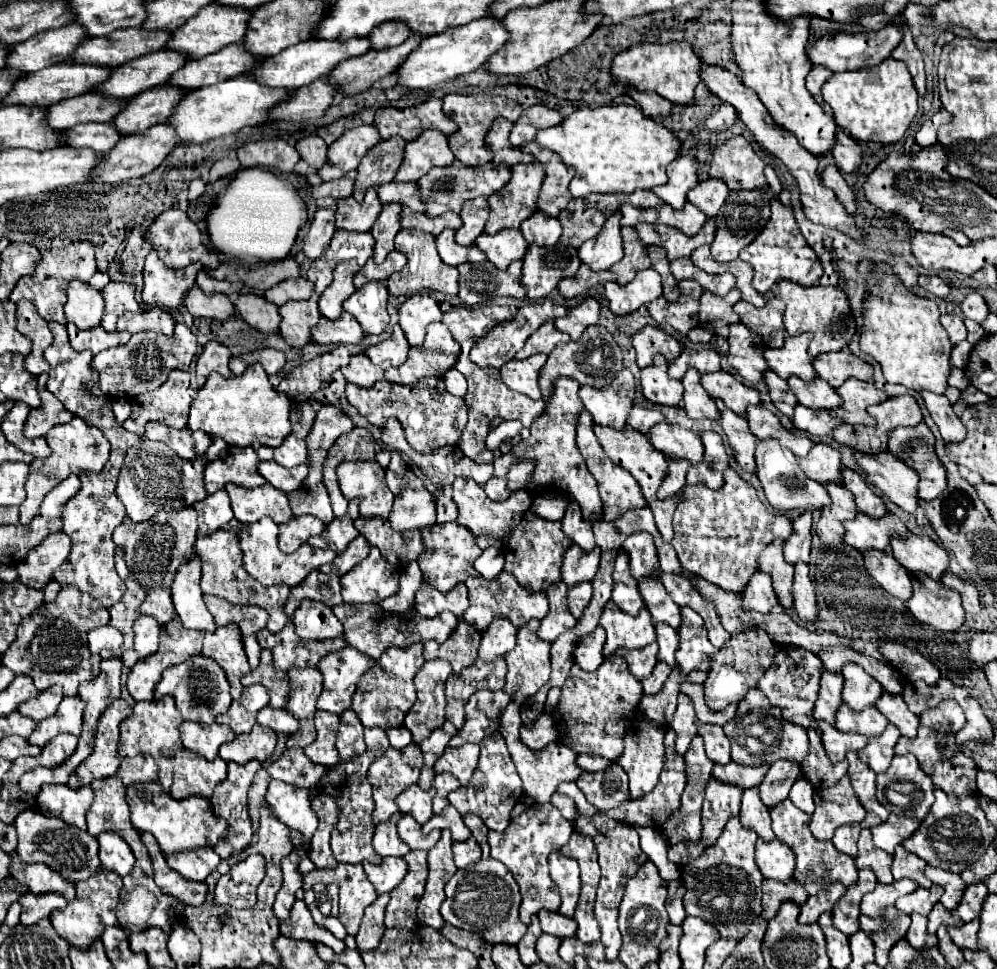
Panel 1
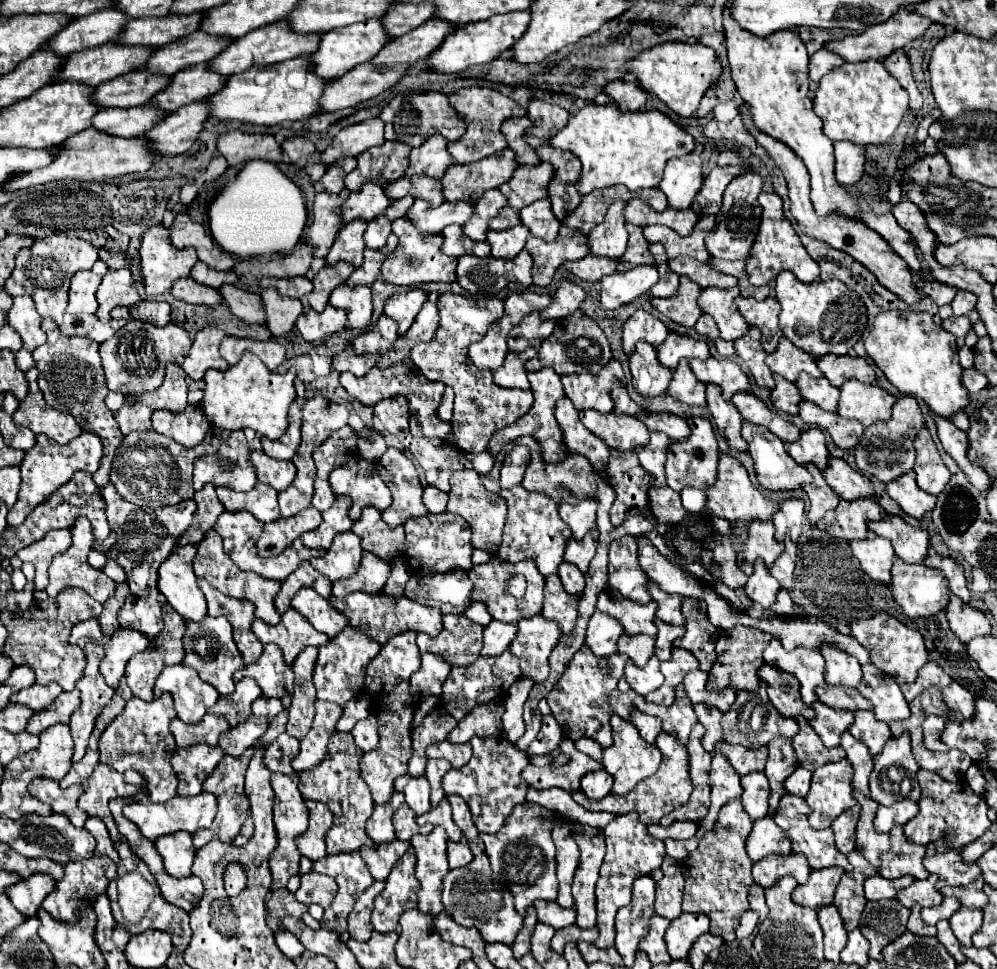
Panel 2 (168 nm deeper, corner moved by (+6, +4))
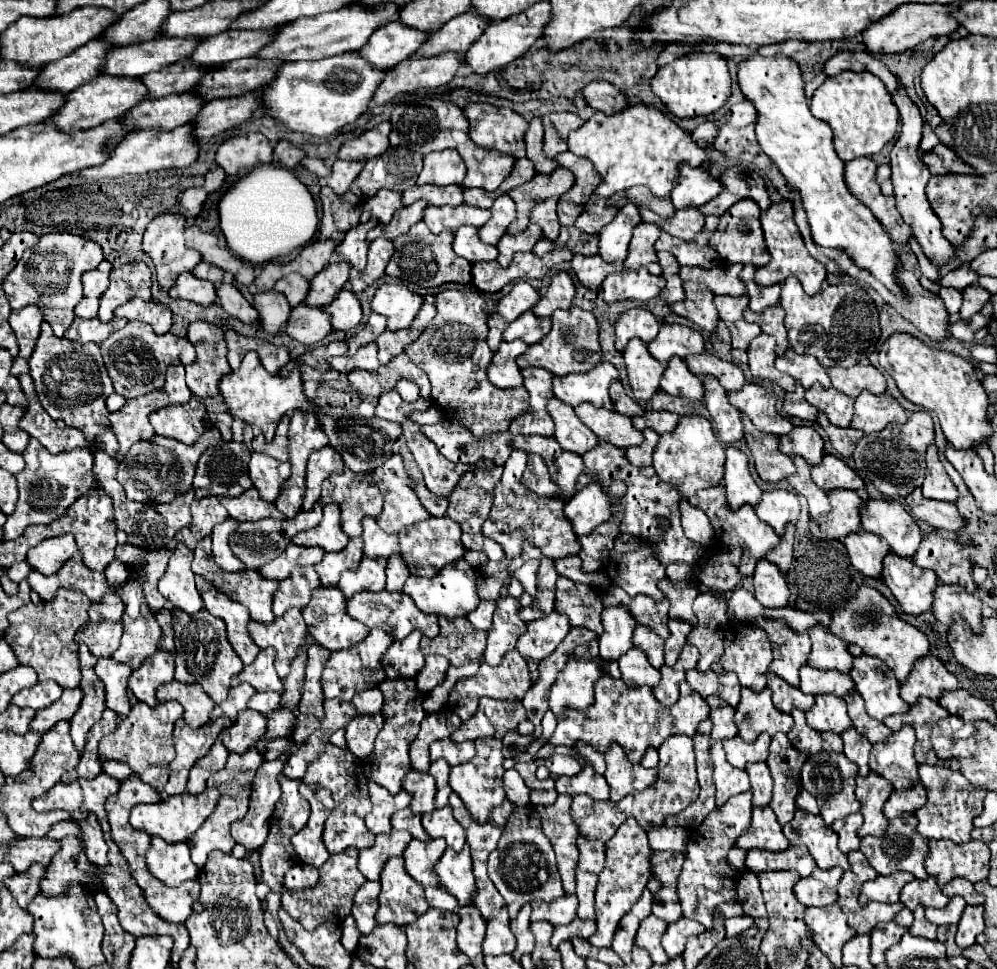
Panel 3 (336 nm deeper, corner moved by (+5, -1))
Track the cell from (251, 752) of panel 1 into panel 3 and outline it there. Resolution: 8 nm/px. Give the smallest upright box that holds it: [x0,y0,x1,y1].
[221,709,267,753]

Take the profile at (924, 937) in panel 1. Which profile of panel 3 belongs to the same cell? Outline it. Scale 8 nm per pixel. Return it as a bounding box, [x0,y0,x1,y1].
[909,907,937,939]

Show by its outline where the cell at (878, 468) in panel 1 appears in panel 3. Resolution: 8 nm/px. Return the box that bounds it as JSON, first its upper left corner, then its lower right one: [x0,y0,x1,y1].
[905,489,963,531]

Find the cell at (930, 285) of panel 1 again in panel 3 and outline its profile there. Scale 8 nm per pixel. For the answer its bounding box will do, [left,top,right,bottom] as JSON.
[939,287,963,313]

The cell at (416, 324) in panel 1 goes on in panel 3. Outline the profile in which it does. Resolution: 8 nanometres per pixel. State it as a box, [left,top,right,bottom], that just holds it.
[371,283,423,329]

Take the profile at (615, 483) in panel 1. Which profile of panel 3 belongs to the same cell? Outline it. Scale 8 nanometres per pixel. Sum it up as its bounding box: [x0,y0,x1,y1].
[547,397,597,453]

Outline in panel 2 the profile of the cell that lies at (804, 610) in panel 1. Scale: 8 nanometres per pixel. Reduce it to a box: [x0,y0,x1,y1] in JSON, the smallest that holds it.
[770,540,796,590]

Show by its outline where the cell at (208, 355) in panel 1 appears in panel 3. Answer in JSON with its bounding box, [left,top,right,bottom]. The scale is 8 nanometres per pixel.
[187,321,231,399]

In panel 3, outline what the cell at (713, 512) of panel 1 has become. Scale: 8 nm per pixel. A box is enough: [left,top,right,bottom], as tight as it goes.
[725,447,763,509]

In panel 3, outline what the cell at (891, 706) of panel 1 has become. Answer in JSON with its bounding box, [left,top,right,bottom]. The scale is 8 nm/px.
[849,657,909,721]

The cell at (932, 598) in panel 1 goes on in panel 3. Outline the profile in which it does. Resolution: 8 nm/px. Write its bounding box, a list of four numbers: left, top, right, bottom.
[881,553,939,615]

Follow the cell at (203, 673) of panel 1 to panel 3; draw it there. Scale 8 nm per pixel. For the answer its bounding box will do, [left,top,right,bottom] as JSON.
[157,681,215,729]

